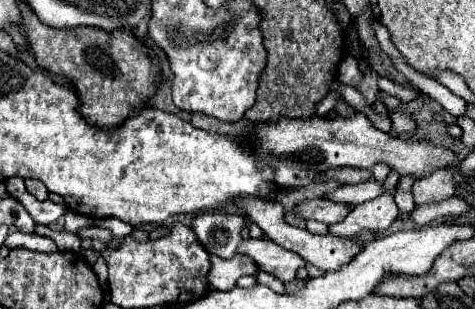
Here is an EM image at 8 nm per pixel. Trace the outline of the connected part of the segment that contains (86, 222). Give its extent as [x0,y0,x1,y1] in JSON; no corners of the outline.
[64,211,94,235]

